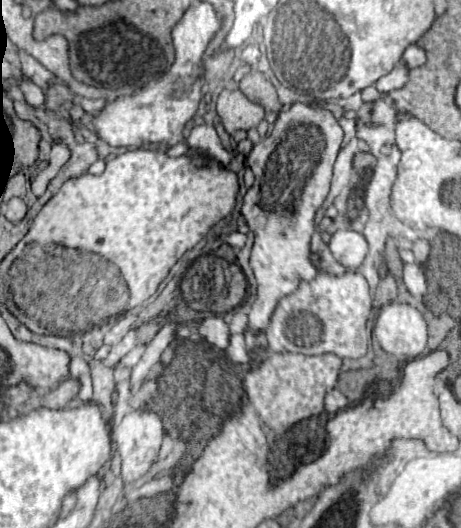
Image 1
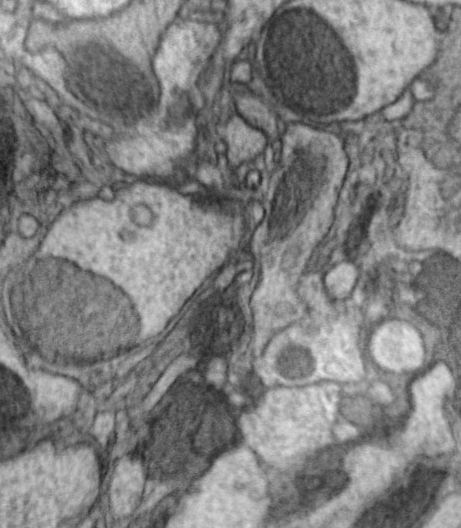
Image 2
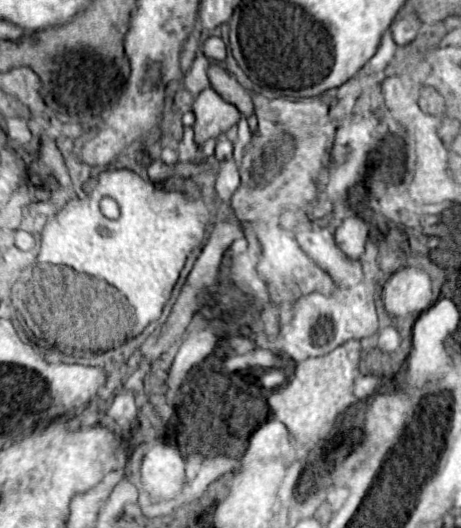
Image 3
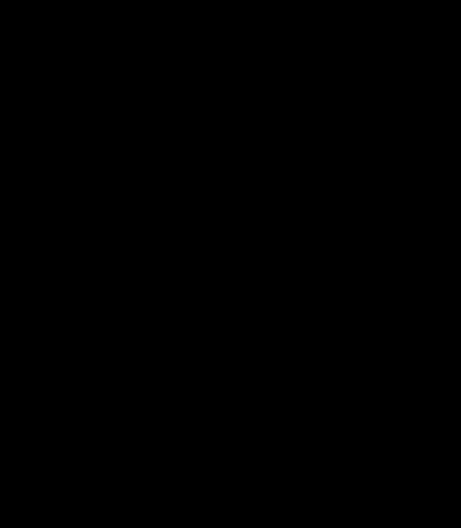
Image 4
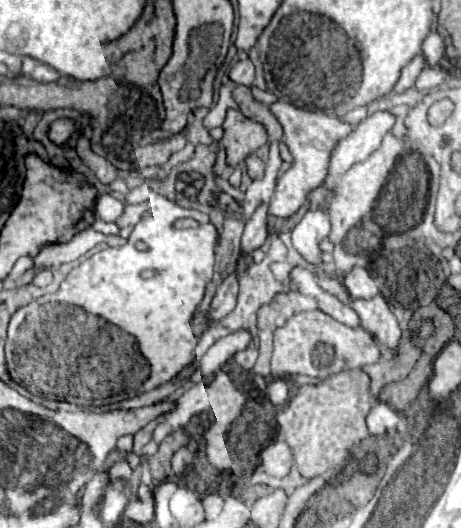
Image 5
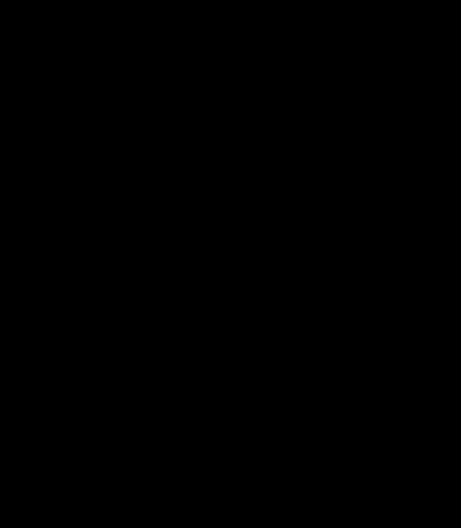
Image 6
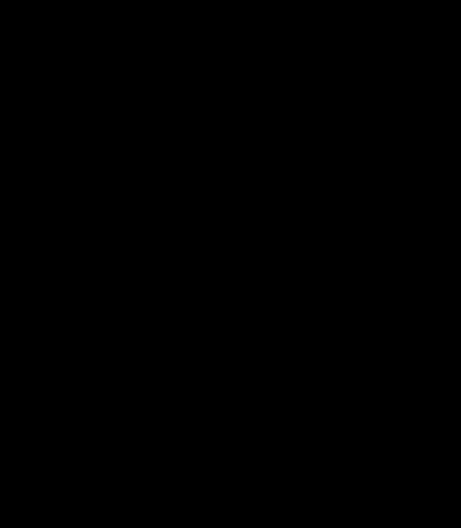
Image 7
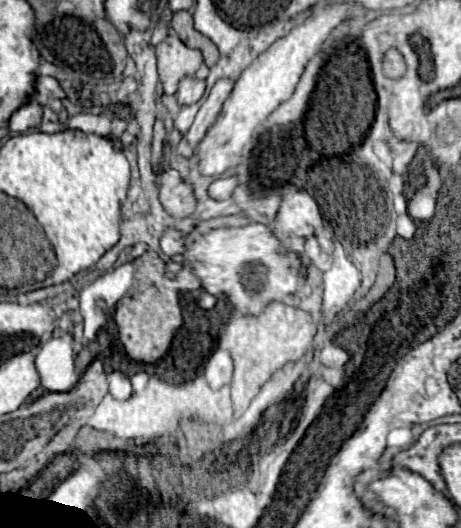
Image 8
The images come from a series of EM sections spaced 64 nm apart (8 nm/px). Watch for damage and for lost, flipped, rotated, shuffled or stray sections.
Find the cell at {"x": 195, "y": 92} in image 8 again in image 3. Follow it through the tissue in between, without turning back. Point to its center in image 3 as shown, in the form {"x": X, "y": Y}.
{"x": 224, "y": 151}

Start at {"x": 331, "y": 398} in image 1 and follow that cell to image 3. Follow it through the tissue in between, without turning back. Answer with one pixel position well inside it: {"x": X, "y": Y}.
{"x": 364, "y": 387}

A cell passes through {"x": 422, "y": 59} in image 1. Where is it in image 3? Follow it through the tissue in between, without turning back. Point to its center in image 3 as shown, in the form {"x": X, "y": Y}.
{"x": 405, "y": 29}

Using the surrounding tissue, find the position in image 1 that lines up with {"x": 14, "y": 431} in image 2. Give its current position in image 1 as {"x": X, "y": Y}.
{"x": 8, "y": 398}

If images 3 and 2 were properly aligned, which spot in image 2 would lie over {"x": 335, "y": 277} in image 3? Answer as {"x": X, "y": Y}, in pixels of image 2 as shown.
{"x": 315, "y": 318}

